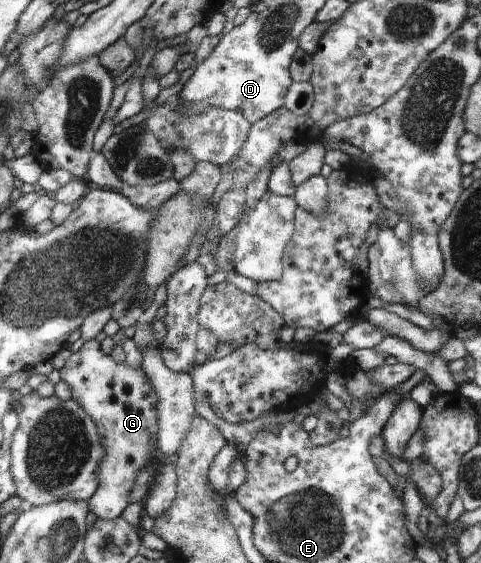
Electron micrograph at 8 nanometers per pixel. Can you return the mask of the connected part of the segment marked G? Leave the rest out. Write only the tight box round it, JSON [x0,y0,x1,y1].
[59,338,159,519]

